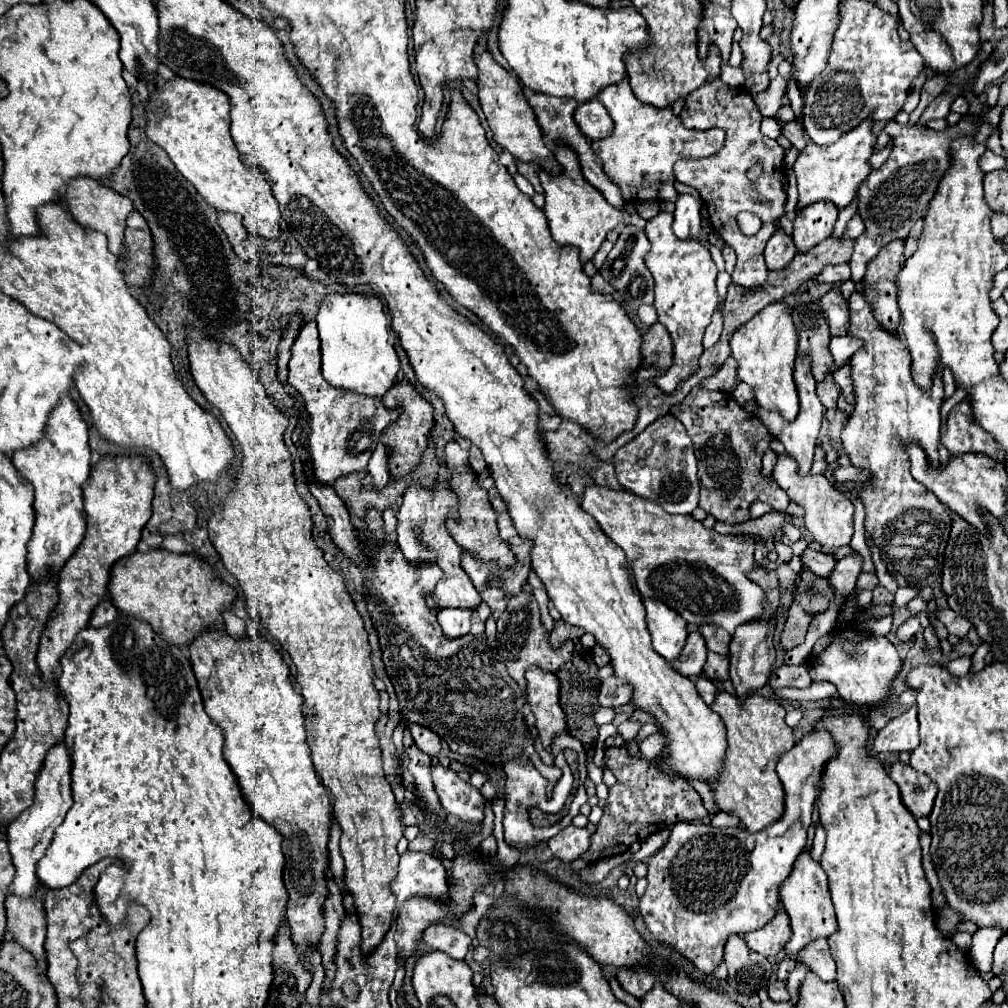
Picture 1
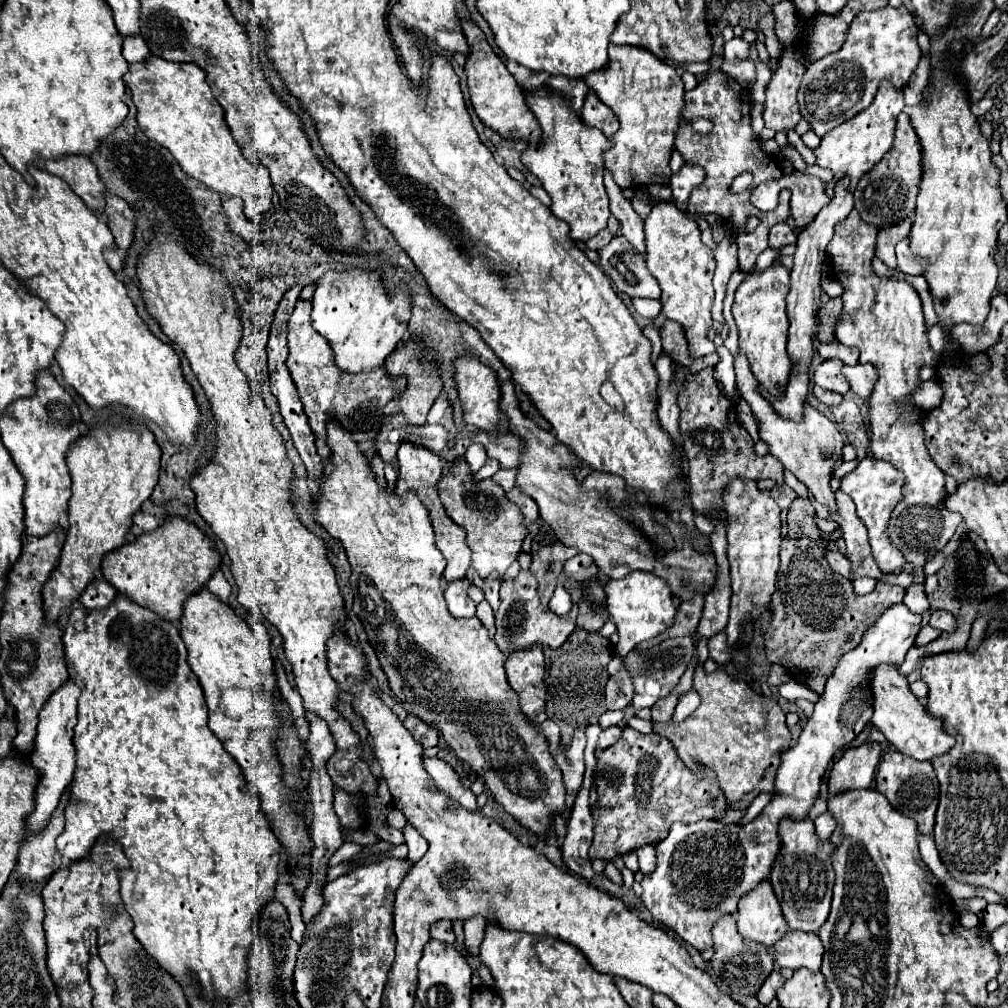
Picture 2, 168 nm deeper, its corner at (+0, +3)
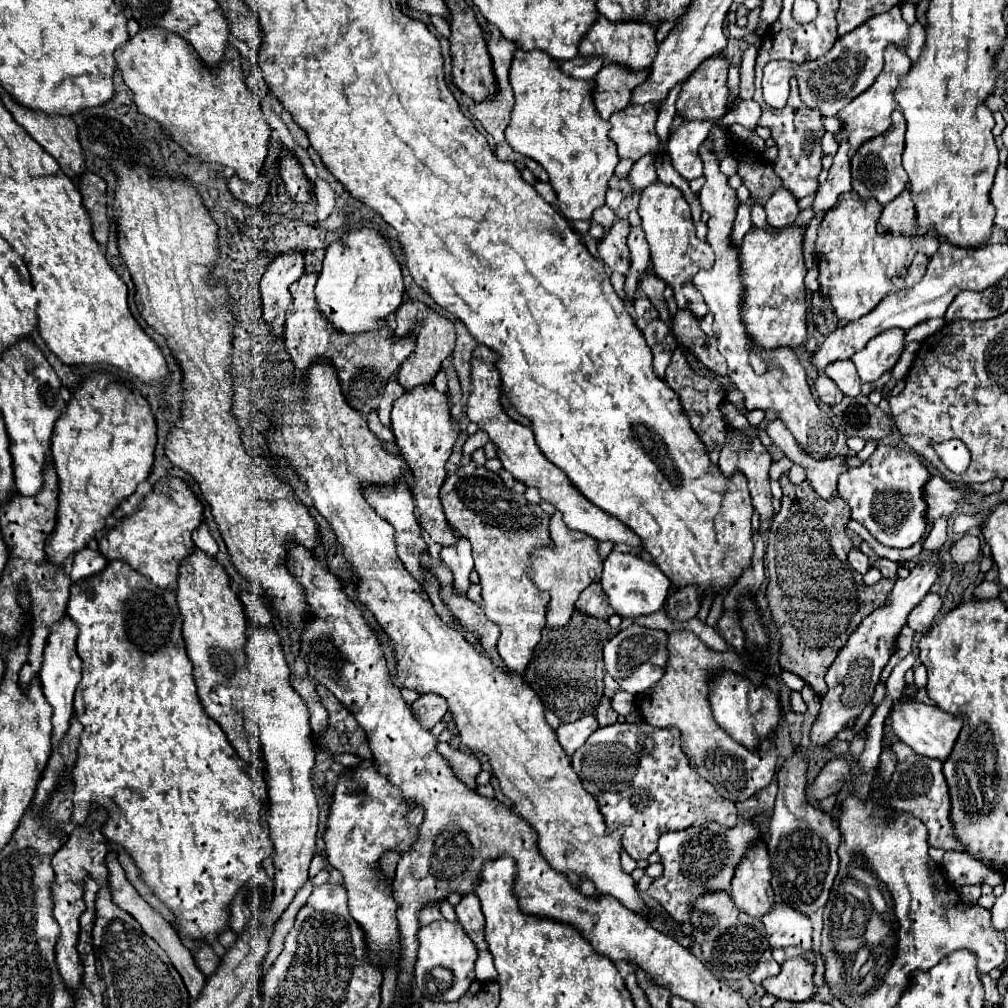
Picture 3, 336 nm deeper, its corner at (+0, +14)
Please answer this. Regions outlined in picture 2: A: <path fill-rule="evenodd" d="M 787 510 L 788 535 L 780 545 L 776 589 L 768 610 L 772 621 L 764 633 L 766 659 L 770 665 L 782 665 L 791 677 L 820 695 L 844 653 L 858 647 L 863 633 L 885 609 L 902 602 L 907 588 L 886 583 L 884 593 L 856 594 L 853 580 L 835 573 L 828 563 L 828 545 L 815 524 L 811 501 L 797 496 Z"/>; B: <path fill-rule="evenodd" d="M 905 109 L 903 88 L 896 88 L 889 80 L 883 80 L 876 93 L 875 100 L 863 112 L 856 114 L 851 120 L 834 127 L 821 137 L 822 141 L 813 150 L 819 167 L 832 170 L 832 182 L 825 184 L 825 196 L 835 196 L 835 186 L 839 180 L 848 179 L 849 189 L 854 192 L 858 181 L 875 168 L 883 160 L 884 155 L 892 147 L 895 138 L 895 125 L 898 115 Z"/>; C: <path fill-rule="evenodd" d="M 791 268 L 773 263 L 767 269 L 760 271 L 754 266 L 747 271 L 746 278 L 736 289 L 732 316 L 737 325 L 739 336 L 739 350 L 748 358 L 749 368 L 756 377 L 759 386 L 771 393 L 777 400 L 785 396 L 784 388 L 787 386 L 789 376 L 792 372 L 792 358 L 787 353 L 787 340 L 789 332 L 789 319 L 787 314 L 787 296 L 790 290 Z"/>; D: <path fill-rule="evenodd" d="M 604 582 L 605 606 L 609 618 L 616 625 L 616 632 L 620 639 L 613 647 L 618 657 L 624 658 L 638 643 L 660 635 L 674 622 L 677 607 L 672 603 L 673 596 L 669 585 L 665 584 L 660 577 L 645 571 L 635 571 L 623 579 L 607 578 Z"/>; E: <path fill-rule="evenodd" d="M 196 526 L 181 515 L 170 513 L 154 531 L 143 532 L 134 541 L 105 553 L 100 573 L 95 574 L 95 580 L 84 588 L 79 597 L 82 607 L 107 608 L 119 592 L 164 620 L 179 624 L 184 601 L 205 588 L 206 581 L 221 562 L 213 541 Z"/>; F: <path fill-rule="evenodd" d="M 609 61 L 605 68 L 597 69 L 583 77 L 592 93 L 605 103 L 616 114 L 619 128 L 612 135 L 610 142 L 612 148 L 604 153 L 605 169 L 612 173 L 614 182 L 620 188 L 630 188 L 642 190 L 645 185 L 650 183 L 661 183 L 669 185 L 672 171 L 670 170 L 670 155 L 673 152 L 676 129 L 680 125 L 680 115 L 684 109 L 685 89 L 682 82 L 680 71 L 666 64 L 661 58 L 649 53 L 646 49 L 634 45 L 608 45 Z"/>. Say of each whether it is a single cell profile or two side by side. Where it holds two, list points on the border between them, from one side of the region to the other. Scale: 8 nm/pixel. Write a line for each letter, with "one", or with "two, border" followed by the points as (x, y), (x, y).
A: one
B: one
C: one
D: one
E: two, border (99, 573), (108, 583), (116, 592)
F: one

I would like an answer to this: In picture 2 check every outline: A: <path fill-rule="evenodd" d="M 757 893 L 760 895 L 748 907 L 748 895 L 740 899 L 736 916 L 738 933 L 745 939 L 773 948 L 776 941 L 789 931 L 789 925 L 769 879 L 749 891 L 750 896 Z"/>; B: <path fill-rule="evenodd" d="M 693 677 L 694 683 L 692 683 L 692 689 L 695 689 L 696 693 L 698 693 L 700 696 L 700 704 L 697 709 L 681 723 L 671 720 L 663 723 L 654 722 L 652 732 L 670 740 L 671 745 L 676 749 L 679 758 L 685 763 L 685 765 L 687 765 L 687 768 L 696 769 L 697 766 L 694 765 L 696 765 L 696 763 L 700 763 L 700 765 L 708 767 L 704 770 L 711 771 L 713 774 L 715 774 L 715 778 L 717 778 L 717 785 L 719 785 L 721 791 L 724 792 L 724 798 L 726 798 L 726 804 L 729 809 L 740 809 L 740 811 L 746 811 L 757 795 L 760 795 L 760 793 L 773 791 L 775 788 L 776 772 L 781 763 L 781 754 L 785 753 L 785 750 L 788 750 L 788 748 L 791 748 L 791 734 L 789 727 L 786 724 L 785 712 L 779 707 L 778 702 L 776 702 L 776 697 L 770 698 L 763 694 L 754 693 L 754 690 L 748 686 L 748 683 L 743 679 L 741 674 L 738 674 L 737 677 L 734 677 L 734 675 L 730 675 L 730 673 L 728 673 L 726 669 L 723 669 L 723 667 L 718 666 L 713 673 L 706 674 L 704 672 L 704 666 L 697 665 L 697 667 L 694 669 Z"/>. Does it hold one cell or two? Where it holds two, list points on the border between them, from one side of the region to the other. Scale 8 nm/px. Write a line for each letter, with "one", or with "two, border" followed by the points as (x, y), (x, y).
A: one
B: one

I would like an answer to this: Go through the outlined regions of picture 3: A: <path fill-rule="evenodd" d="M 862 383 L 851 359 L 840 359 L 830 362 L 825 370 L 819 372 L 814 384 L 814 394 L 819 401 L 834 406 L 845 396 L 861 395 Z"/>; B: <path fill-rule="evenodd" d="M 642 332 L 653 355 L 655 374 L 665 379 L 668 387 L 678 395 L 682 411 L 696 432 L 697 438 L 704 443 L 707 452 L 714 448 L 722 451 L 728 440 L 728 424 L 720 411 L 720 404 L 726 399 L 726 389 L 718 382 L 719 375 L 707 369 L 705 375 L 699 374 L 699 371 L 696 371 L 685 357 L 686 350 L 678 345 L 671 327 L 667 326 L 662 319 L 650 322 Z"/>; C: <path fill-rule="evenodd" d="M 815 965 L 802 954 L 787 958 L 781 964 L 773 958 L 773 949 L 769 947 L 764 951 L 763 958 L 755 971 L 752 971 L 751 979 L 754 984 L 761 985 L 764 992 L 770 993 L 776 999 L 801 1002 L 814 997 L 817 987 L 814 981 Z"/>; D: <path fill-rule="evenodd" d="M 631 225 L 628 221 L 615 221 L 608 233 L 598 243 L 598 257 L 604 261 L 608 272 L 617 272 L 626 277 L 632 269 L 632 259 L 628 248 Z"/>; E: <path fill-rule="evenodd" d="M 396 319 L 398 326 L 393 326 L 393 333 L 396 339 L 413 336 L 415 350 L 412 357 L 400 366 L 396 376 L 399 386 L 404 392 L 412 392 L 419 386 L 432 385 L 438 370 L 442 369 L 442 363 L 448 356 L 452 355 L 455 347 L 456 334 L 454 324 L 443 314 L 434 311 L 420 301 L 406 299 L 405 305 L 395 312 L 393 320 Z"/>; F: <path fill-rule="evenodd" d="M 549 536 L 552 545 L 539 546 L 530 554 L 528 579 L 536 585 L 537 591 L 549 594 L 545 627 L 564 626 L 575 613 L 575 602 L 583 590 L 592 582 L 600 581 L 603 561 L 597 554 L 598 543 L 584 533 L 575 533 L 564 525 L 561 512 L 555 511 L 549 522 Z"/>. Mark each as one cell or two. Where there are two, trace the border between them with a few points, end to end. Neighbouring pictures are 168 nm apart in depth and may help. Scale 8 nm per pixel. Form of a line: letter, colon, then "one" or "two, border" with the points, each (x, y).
A: two, border (821, 372), (825, 373), (845, 395)
B: two, border (679, 345), (673, 350), (671, 358), (665, 367), (665, 378)
C: two, border (781, 965), (779, 972), (766, 977), (761, 982), (761, 985)
D: one
E: one
F: one

